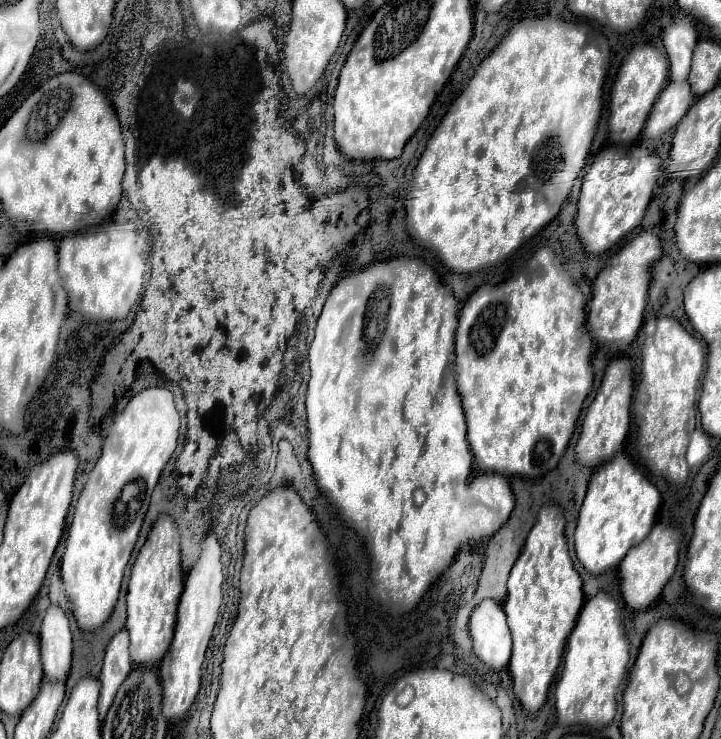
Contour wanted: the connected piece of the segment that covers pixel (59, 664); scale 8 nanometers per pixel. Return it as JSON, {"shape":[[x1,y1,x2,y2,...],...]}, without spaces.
{"shape":[[51,605,41,627,41,661,47,681,65,681,71,669,73,635,69,619,59,605]]}

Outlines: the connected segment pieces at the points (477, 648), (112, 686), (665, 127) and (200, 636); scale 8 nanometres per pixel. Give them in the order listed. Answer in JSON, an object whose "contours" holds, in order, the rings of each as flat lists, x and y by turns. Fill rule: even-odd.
{"contours":[[[483,599,469,621,473,653,491,669,503,669,511,657,511,631,503,605]],[[121,629,107,645,107,653,105,653,105,661,103,661,103,669,99,675,101,681,101,697,99,697,99,719,103,721,117,689,121,687,121,683,127,679,131,671,131,659,129,659,129,633,125,629]],[[687,81,669,83,655,101,655,107,651,109,651,115,645,125,645,135,649,139,661,139,669,129,673,129,683,119,691,103,693,93]],[[207,535,203,539,203,551,199,561,187,575,185,591,179,601,179,615,173,643,163,657,161,663,161,687,163,687,163,717,167,721,179,721,187,715,193,705,199,689,201,689,201,665,205,659,205,651,209,639,213,635,219,607,221,607,221,585,223,585,223,569,221,569,221,545,215,537]]]}

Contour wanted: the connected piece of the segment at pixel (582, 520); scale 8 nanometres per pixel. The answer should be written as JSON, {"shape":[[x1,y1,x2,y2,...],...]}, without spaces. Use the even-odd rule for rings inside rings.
{"shape":[[623,453,599,467,589,479,575,531,575,551,583,567,595,575,615,569,627,551,649,535,660,513,661,501,659,489]]}

